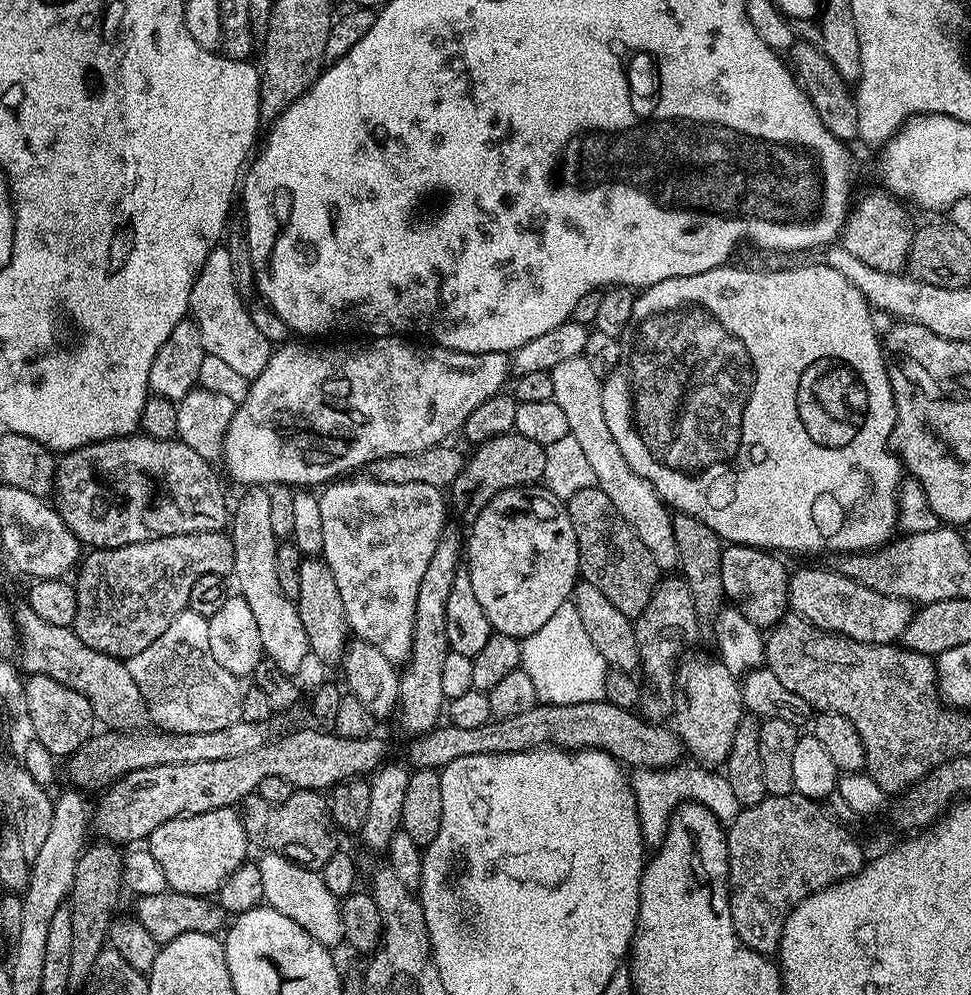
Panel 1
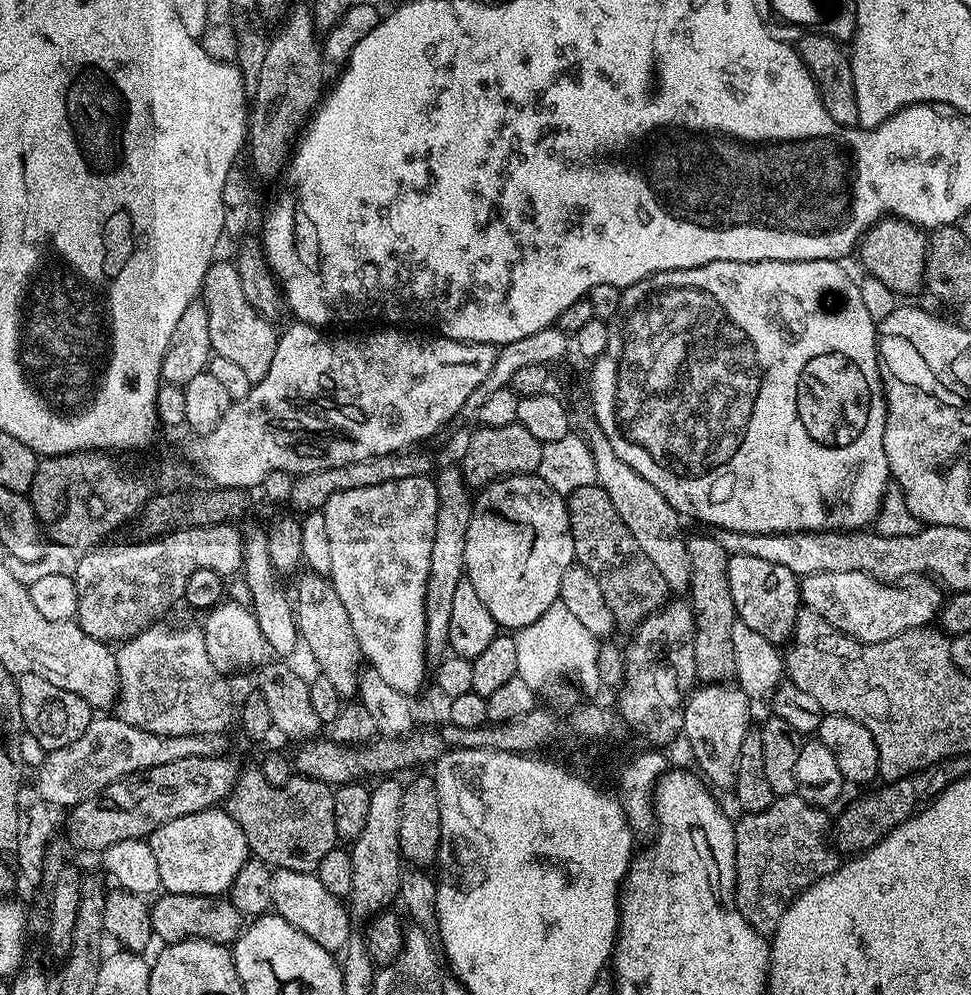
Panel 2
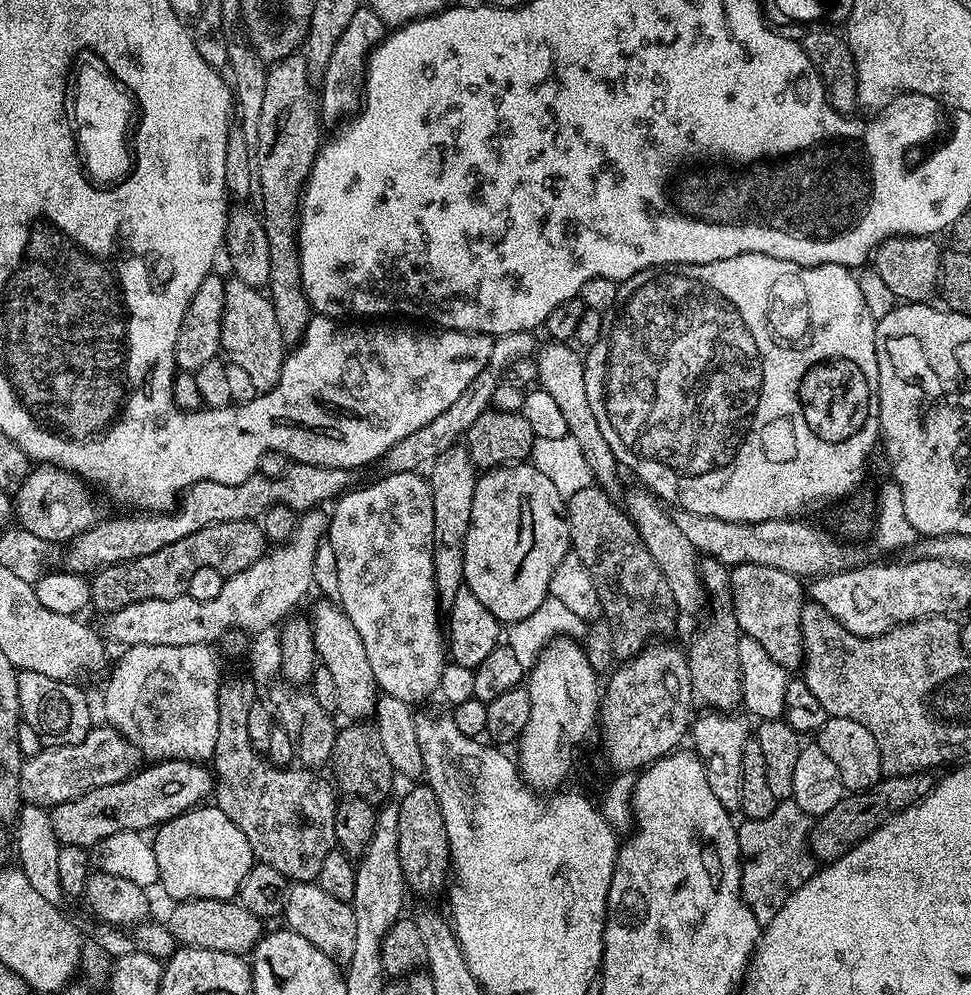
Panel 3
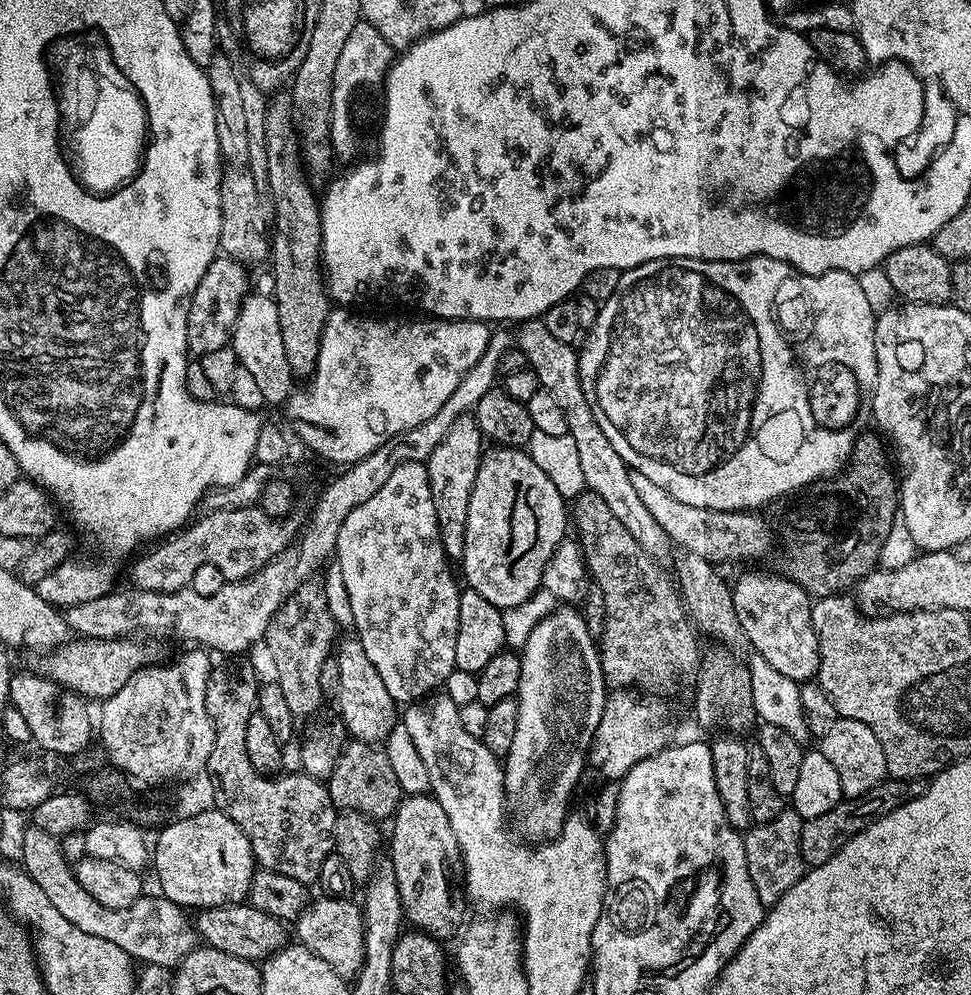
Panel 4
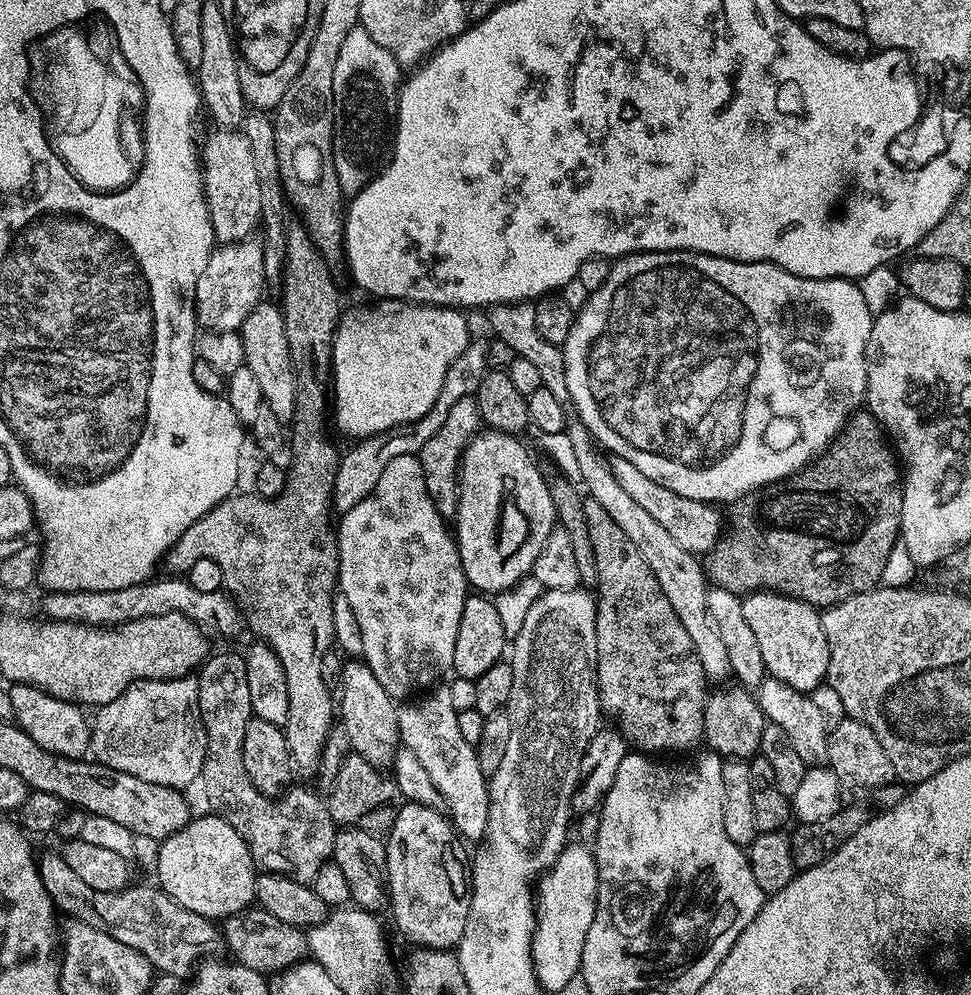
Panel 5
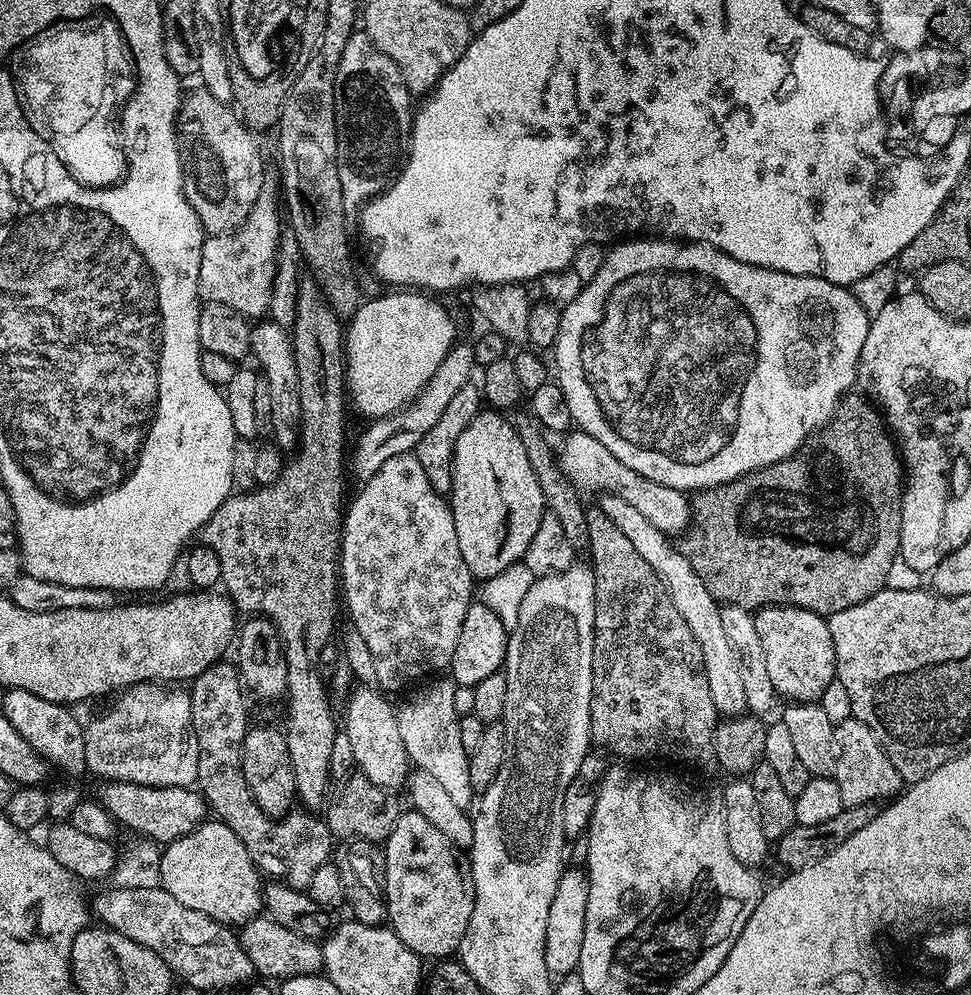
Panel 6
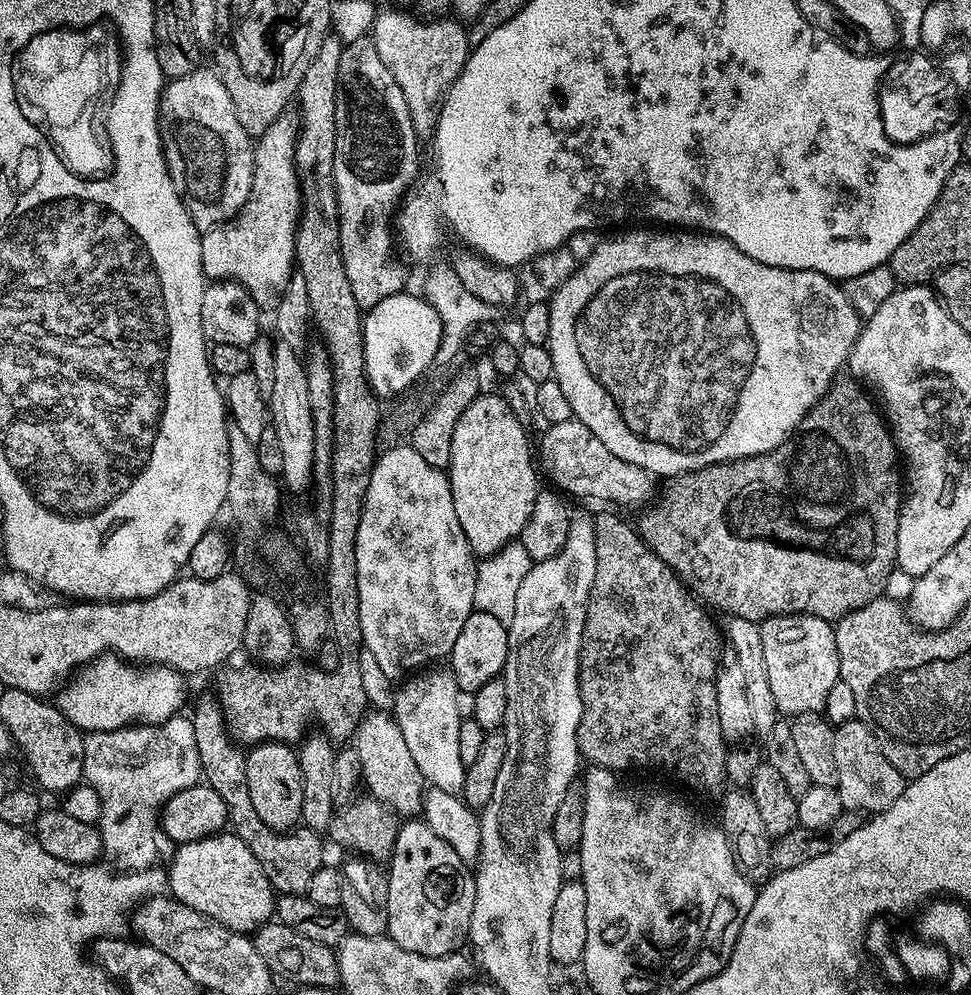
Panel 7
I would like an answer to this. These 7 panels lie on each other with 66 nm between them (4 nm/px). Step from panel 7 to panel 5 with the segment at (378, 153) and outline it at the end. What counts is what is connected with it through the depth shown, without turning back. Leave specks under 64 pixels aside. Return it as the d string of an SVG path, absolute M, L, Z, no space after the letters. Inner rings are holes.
M358 26L350 30L350 35L342 42L342 51L339 52L338 62L334 66L332 153L334 170L338 170L338 182L342 186L345 197L351 198L364 189L389 155L390 145L394 140L394 132L390 125L396 119L396 98L402 83L400 72L402 72L402 65L394 58L394 54L390 54L386 46L378 46L378 42L370 38L366 29Z

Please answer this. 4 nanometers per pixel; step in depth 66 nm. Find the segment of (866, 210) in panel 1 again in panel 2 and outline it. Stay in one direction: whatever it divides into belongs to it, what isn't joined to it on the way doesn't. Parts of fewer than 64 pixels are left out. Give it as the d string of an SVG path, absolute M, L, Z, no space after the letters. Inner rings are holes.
M881 218L864 233L858 244L858 256L864 263L864 272L873 276L895 294L916 292L925 283L924 259L928 241L925 233L909 220Z

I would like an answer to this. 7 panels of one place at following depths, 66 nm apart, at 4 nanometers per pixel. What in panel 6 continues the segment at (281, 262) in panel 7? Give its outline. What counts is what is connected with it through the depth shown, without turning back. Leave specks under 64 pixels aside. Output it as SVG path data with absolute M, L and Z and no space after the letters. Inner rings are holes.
M266 186L258 194L258 202L254 202L254 210L246 218L242 226L221 236L205 235L200 259L200 295L209 304L220 304L239 316L253 318L263 317L271 306L272 284L275 282L276 251L279 248L280 231L282 229L282 204L278 199L275 187Z

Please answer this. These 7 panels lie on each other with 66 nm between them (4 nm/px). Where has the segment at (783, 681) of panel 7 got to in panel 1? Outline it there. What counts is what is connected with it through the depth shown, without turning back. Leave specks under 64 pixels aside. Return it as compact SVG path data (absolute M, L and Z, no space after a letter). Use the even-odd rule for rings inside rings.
M728 544L722 554L722 586L724 595L754 626L761 630L771 628L789 611L788 606L788 578L789 569L784 569L784 564L779 555L762 548L751 548L745 544Z

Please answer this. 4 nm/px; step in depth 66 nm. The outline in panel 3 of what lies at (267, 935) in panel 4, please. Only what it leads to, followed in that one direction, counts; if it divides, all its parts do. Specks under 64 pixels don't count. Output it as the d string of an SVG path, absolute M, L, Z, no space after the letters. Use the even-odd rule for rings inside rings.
M198 898L197 900L174 900L155 905L154 920L163 924L177 945L190 948L206 948L244 954L256 945L262 935L261 917L250 914L238 902Z

